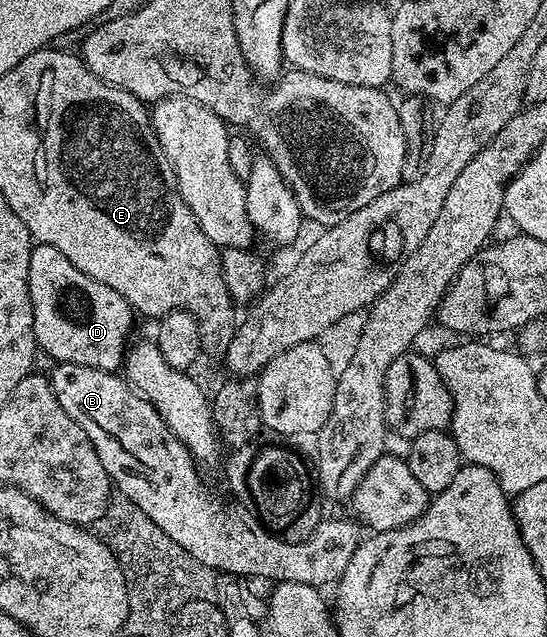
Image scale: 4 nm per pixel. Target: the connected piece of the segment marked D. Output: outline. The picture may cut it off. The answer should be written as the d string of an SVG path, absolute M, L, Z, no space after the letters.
M41 243L31 248L26 282L32 299L34 340L38 342L39 350L51 357L51 362L80 363L84 367L111 371L123 368L124 354L131 340L130 328L134 325L136 311L122 295L112 291L112 287L104 287L104 283L96 283L96 279L84 275L84 271L72 267L72 263L68 263L68 259L64 259L64 255L56 251L56 247Z

